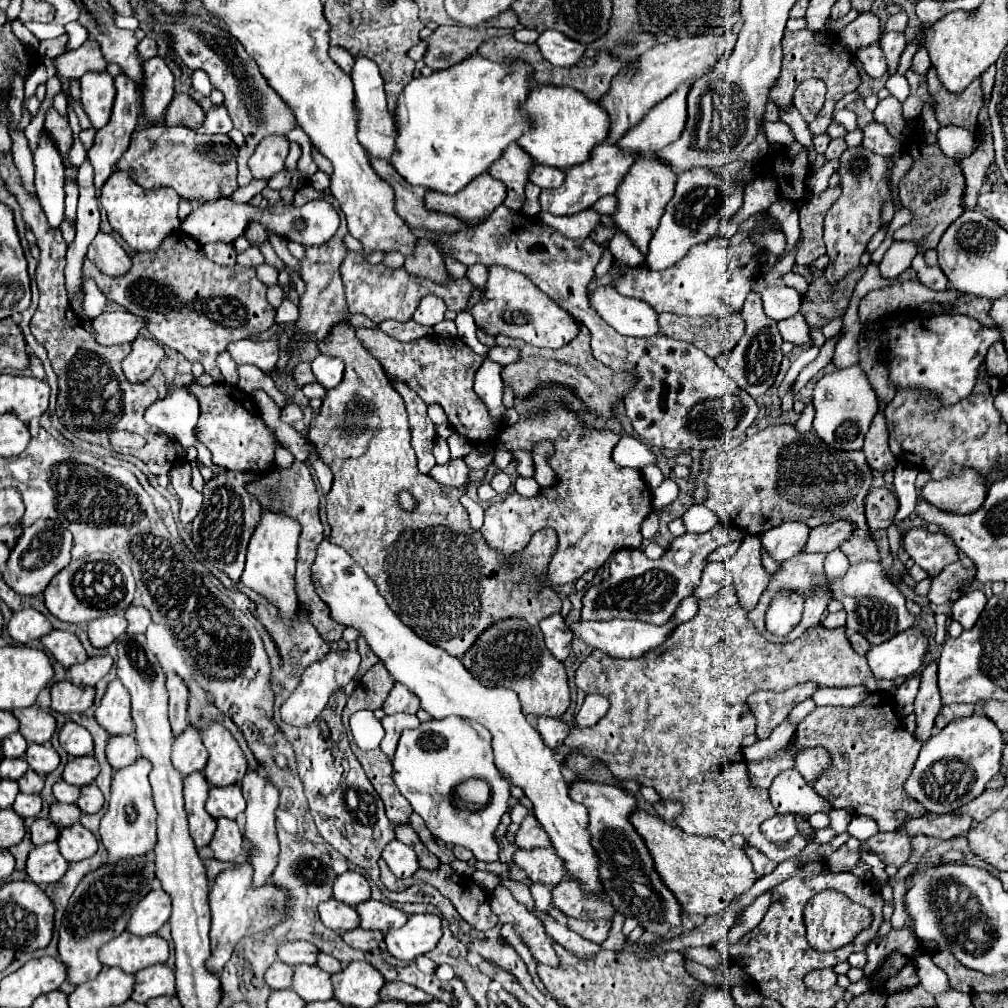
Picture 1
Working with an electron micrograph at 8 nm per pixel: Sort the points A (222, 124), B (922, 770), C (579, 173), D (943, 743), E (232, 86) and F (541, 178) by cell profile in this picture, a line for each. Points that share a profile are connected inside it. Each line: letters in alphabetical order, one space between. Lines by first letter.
A
B D
C
E
F

